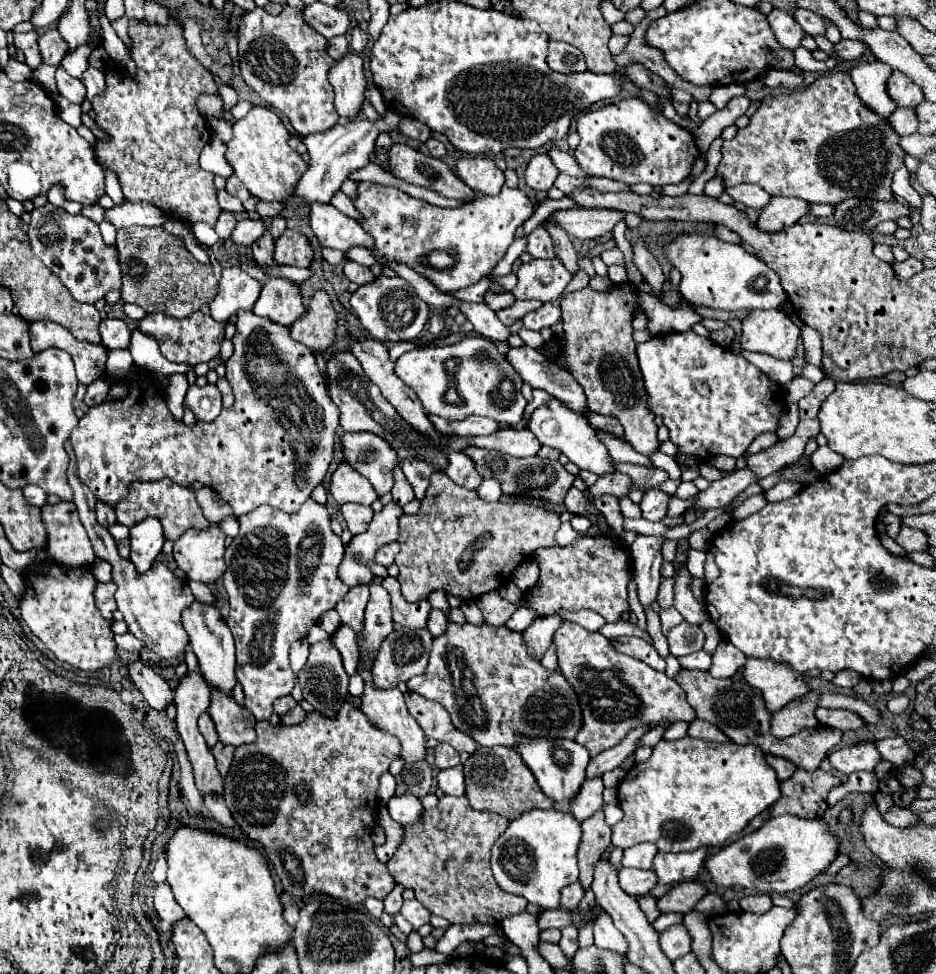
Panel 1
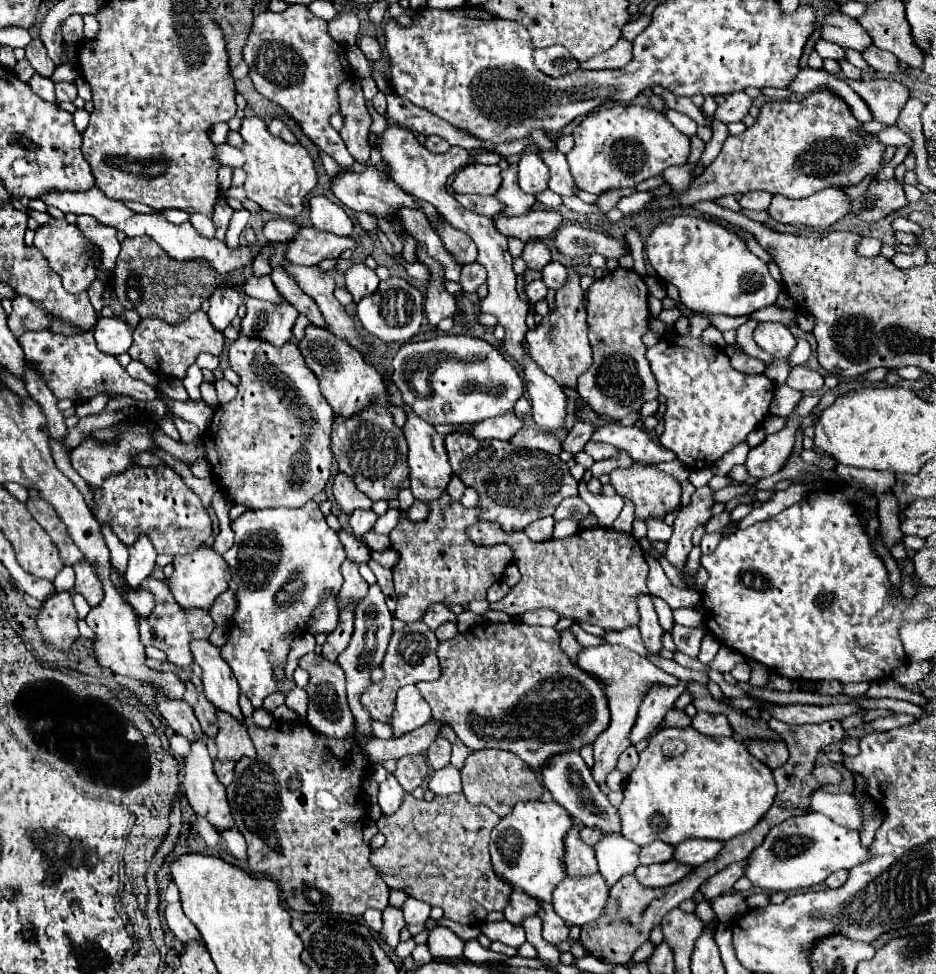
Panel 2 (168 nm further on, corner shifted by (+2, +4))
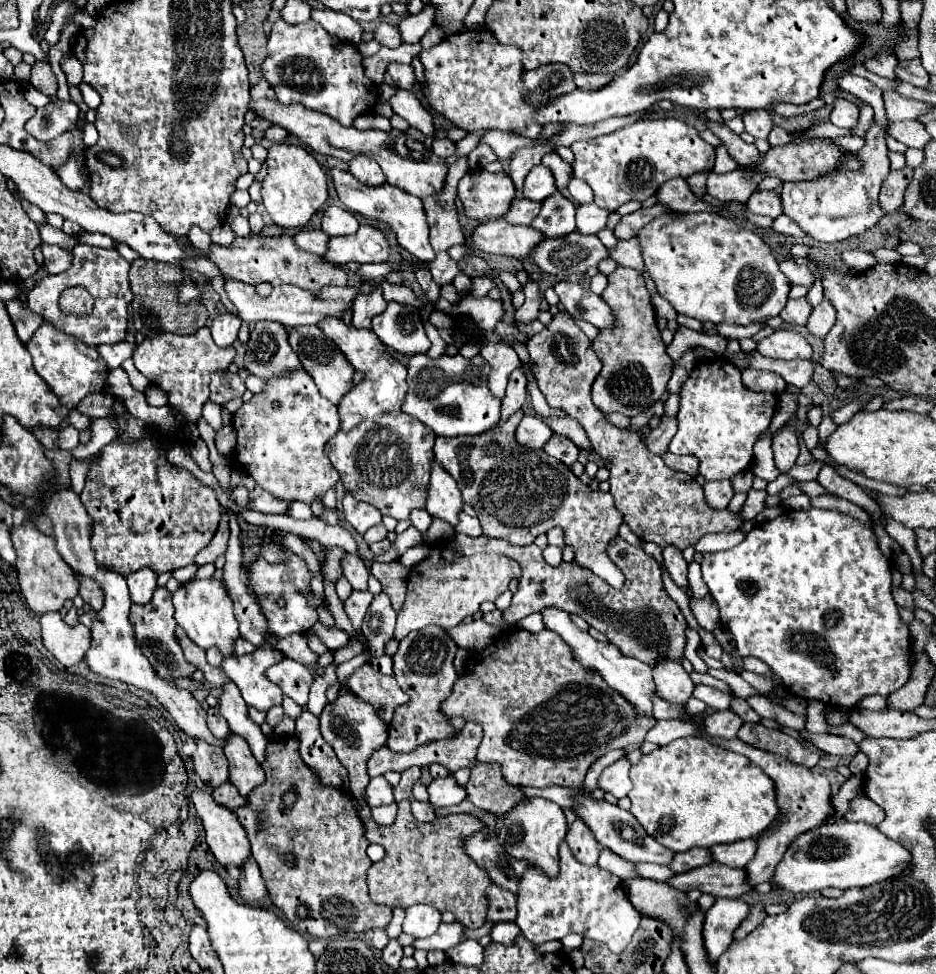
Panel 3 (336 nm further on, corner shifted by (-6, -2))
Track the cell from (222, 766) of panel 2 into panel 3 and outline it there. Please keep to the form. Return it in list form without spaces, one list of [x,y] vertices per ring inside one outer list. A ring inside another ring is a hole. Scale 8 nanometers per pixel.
[[[230,783],[214,789],[212,797],[214,797],[214,801],[218,801],[218,805],[222,805],[222,807],[226,807],[230,811],[236,811],[238,807],[246,805],[246,801],[242,801],[242,797],[238,797],[238,791]]]

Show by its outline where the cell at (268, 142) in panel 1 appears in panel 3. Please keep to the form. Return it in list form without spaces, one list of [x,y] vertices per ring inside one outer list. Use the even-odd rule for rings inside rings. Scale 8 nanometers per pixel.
[[[274,143],[268,149],[268,175],[262,183],[262,201],[270,219],[284,229],[304,227],[312,215],[328,201],[326,173],[318,161],[300,145]]]

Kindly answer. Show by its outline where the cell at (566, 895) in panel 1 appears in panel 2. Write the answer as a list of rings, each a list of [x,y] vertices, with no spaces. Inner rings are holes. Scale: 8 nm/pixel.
[[[576,825],[572,827],[570,835],[564,839],[564,851],[566,851],[564,865],[566,865],[566,873],[570,877],[588,877],[598,871],[596,853],[592,847],[588,847],[586,843],[580,841]]]

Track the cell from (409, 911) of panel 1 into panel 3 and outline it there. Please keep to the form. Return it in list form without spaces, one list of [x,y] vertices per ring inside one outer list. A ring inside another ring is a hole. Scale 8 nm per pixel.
[[[412,905],[406,911],[406,919],[404,919],[404,933],[412,935],[414,939],[422,939],[422,937],[430,937],[436,933],[440,925],[440,911],[434,909],[432,905]]]

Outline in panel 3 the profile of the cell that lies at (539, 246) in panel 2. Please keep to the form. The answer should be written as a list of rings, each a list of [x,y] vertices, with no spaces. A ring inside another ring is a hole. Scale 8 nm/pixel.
[[[528,281],[524,285],[524,295],[526,295],[526,301],[524,305],[516,311],[516,321],[520,323],[532,323],[538,319],[538,313],[540,313],[540,291],[538,291],[538,285],[534,281]]]

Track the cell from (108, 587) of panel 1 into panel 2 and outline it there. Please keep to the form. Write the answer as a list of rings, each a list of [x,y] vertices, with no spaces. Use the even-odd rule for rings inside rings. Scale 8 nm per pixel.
[[[84,561],[76,563],[74,571],[76,571],[76,585],[74,585],[74,589],[84,595],[84,599],[88,601],[90,607],[96,607],[102,601],[102,597],[104,597],[102,581],[98,579],[98,575],[94,573],[90,563],[84,563]]]

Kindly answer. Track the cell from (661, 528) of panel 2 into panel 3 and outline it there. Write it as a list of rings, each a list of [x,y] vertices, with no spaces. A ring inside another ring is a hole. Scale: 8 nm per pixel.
[[[670,545],[670,549],[662,551],[662,557],[664,557],[664,567],[666,567],[670,579],[682,591],[690,591],[690,585],[688,585],[688,563],[684,561],[682,553]]]

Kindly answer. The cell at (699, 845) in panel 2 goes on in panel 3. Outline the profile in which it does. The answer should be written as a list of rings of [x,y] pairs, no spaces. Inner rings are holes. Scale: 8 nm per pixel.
[[[756,839],[734,841],[730,845],[714,845],[710,851],[718,863],[724,863],[728,867],[744,867],[756,853]]]

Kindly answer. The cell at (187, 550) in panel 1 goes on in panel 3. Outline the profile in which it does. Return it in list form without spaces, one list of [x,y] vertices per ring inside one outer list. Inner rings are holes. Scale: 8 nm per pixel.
[[[206,579],[206,581],[192,581],[188,585],[180,585],[180,589],[172,595],[174,603],[174,619],[184,629],[188,639],[198,645],[200,649],[216,647],[224,657],[234,655],[234,643],[240,637],[238,633],[238,621],[234,617],[232,601],[224,589],[224,583],[218,579]]]

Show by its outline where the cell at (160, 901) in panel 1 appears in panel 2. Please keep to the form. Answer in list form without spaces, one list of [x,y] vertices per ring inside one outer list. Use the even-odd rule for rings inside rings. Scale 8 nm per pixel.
[[[170,903],[170,905],[164,909],[164,915],[166,915],[166,921],[168,921],[170,931],[172,931],[182,943],[188,943],[190,939],[200,939],[198,929],[196,929],[194,923],[184,915],[180,903]]]

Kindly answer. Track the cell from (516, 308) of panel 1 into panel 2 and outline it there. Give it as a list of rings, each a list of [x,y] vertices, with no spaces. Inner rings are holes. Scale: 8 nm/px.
[[[532,281],[528,287],[526,287],[526,299],[530,305],[536,305],[540,301],[544,301],[546,297],[546,287],[542,281]]]

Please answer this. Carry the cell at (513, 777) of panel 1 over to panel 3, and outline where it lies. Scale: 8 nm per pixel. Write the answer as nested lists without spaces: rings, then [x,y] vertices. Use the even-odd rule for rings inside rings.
[[[476,763],[464,789],[470,803],[494,815],[504,815],[524,797],[518,787],[502,781],[502,767],[494,763]]]

